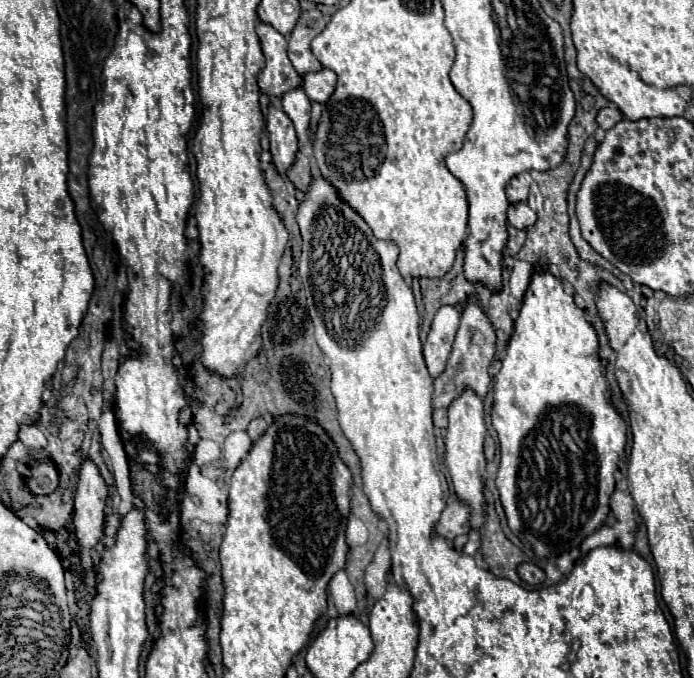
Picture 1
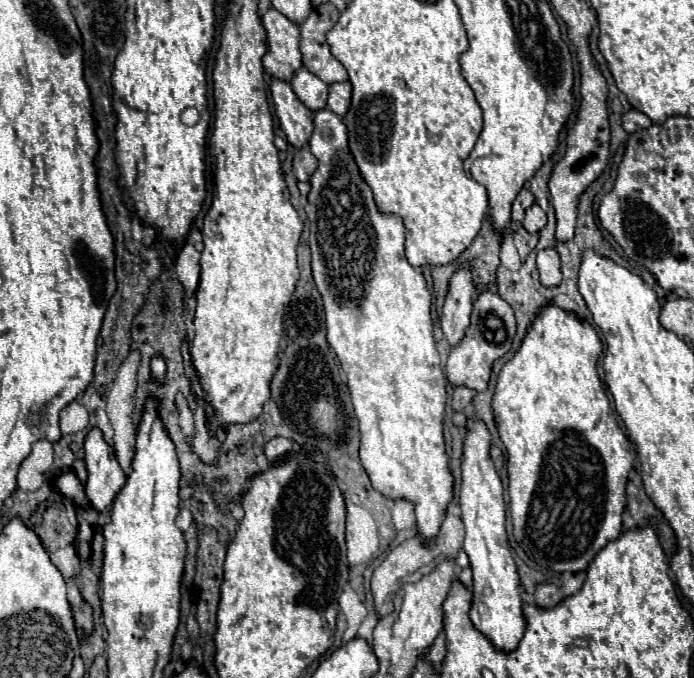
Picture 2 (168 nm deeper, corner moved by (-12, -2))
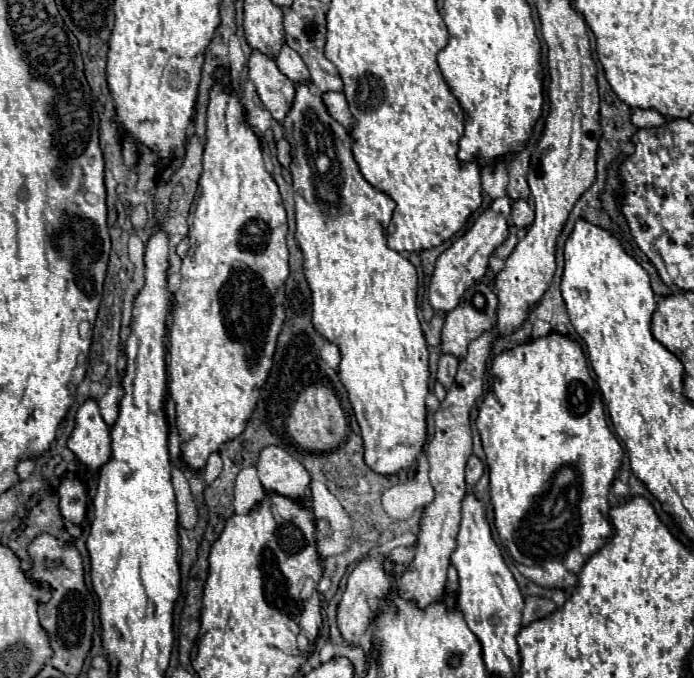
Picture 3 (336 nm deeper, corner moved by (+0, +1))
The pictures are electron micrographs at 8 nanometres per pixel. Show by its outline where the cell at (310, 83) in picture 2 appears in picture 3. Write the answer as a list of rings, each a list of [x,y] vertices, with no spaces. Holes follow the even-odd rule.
[[[286,43],[282,45],[278,57],[276,57],[276,63],[278,63],[278,69],[288,77],[292,79],[294,83],[302,83],[302,81],[310,81],[310,75],[308,75],[308,69],[302,61],[302,57],[290,49]]]

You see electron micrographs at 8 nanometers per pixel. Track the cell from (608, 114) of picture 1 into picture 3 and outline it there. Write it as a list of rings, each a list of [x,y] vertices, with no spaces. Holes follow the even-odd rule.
[[[632,109],[632,123],[640,129],[646,127],[662,127],[668,123],[668,117],[660,115],[654,109]]]

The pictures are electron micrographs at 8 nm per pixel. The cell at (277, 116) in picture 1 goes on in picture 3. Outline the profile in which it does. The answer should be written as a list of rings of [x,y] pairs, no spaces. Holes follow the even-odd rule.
[[[254,49],[248,57],[248,77],[256,85],[258,97],[272,117],[276,121],[284,121],[296,87],[288,77],[284,77],[284,73],[280,73],[276,61]]]

